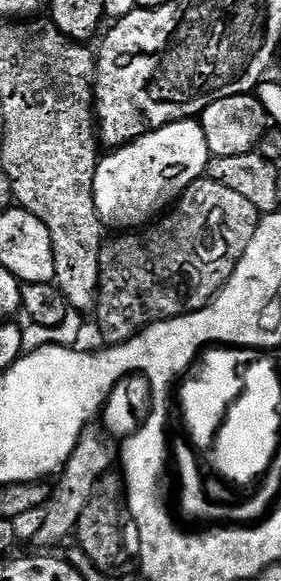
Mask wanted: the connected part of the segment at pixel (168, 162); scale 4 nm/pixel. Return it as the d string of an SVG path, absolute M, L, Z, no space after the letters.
M196 119L163 125L161 129L153 129L152 132L129 141L127 145L113 148L105 157L103 154L99 158L94 175L94 203L100 222L109 230L116 229L112 231L136 231L147 226L149 222L159 218L165 210L175 205L195 181L205 176L209 160L206 135L199 120Z

